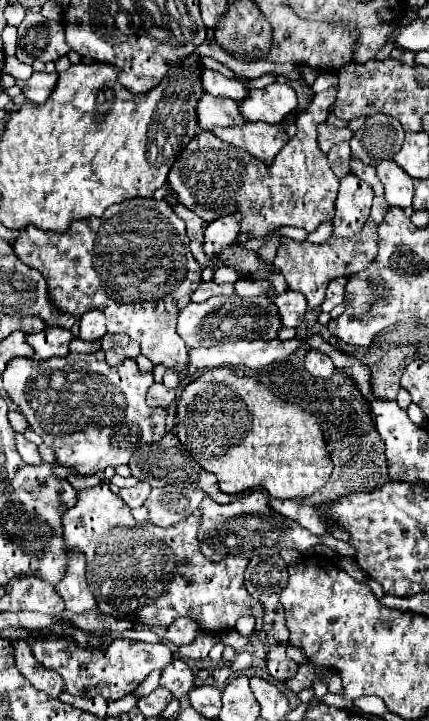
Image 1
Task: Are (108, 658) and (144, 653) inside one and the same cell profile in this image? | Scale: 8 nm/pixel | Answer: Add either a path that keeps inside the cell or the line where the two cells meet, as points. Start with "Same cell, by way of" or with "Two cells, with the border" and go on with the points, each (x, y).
Same cell, by way of (125, 652)

